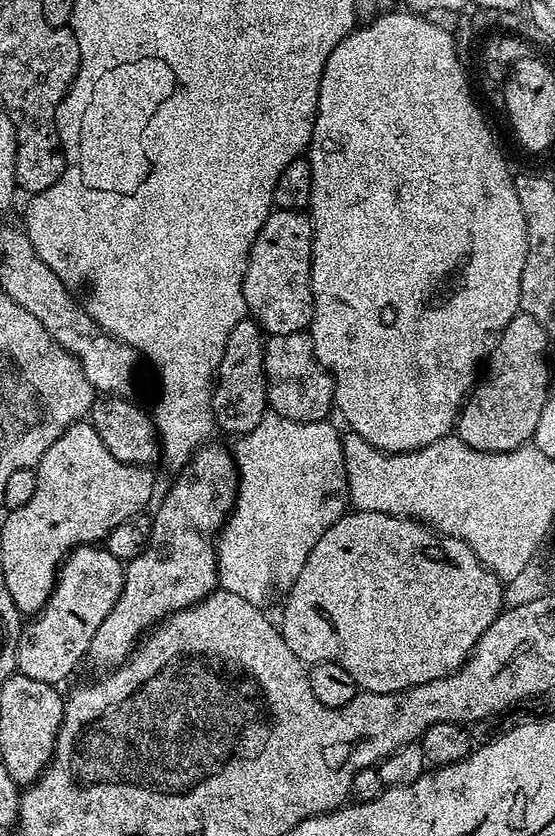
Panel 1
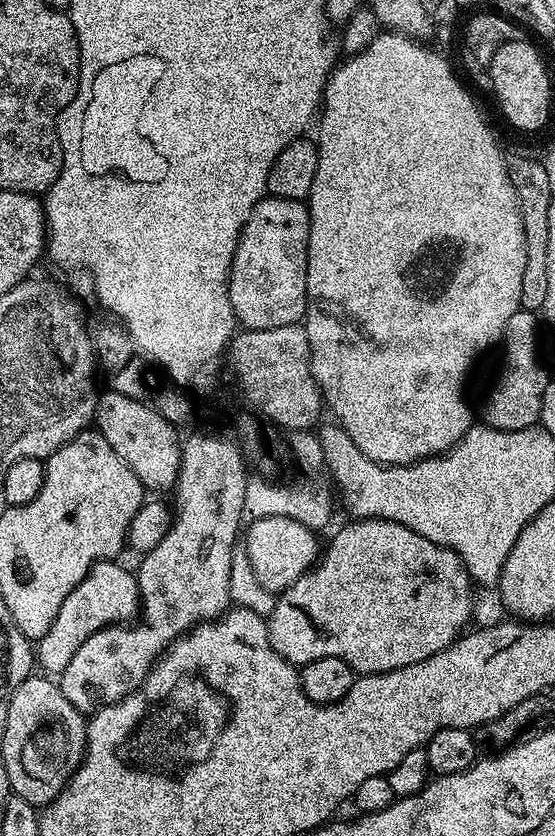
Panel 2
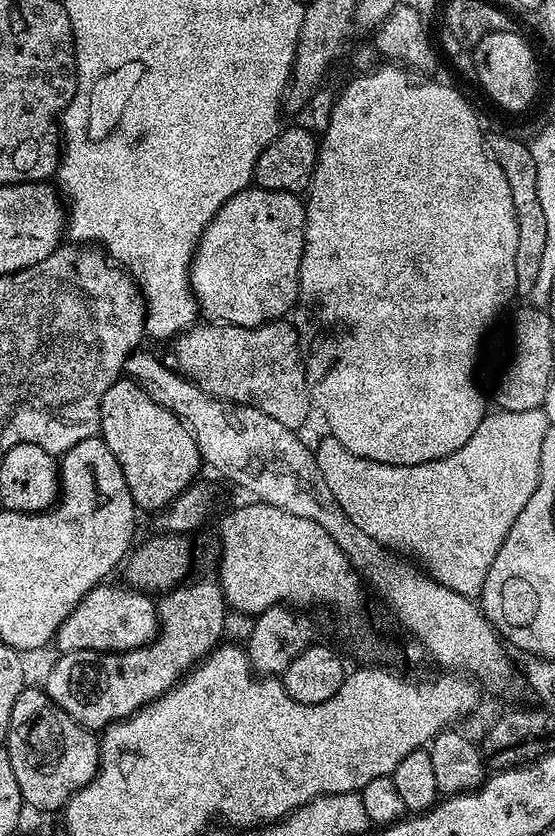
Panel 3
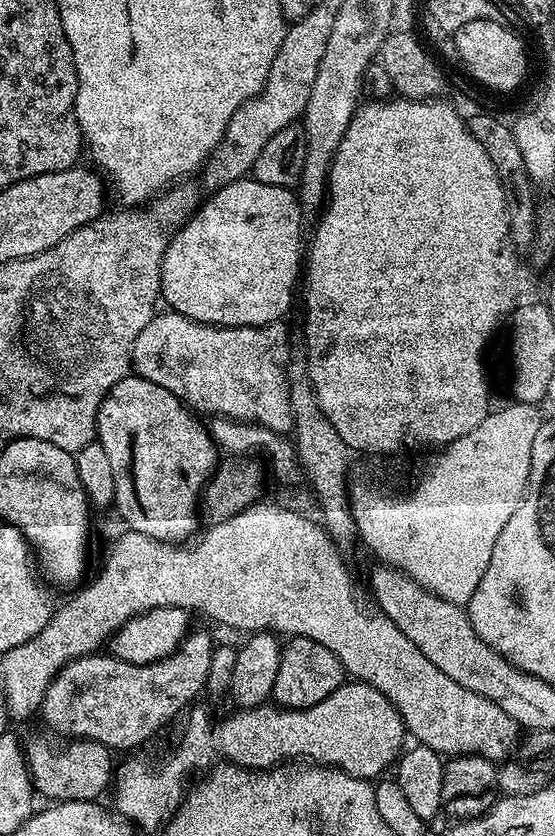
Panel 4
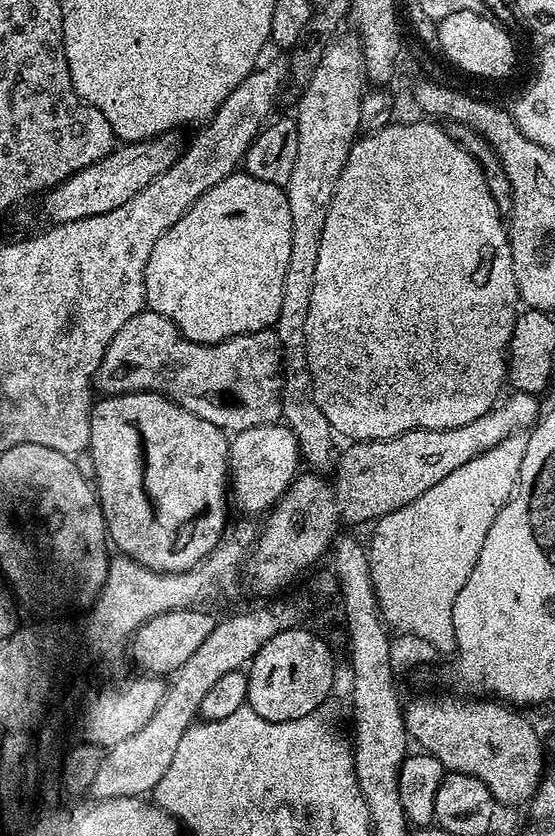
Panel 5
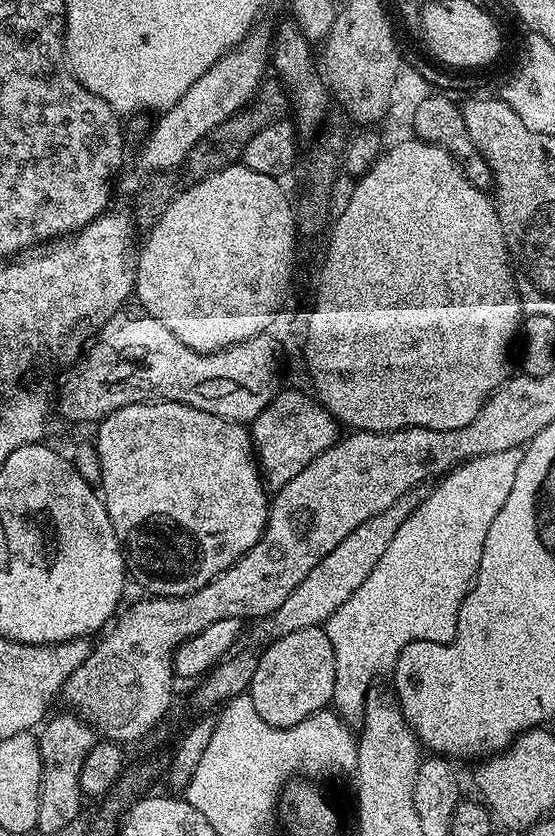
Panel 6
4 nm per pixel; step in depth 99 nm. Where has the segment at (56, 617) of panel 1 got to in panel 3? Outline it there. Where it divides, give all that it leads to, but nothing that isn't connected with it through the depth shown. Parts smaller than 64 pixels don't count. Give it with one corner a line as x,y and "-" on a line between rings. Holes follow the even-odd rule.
105,582
98,585
97,588
90,589
86,598
82,598
82,602
78,602
78,606
72,611
70,618
66,618
66,622
62,622
54,641
54,648
57,648
55,650
57,653
129,652
135,648
146,646
151,640
156,639
160,631
160,618
156,614
157,601
151,595
131,586
119,588
118,585
112,583

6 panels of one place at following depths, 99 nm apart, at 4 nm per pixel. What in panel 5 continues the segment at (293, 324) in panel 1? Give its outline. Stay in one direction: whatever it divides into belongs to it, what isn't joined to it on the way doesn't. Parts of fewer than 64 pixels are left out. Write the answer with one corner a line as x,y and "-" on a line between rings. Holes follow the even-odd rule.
237,170
218,182
218,186
206,190
206,194
202,194
202,198
198,198
198,202
194,202
190,210
186,210
186,214
182,214
182,218
178,218
178,222
174,222
174,226
170,226
170,230
166,230
162,238
158,238
158,242
154,242
154,250
150,250
150,262
146,262
144,271
147,307
174,322
181,334
199,344
220,344
235,336
271,329
278,318
278,310
282,310
282,286
286,283
286,265
290,262
291,245
292,215
287,191
279,184
262,182
243,170

